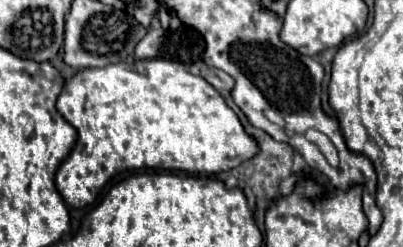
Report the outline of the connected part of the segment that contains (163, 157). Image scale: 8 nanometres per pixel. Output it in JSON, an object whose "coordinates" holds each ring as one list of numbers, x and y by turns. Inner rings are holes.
{"coordinates":[[135,60,135,64,119,62,105,68,83,68,73,74,57,98,59,114,77,128,77,146,59,166,55,186,63,200,73,208,89,206,111,176,121,170,181,170,191,174,217,174,237,168,241,162,257,154,257,144,251,140,237,114,225,104,221,94,185,70,181,62,171,60]]}

